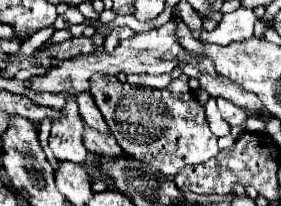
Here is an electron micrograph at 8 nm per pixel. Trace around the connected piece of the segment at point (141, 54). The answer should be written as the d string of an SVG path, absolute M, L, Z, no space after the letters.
M170 19L158 29L136 33L132 39L120 41L118 47L112 53L98 53L98 55L80 55L68 61L62 61L58 67L50 69L46 75L38 75L30 79L28 89L34 93L80 93L90 89L90 79L94 75L118 75L118 73L146 73L146 75L162 75L170 73L174 67L178 67L178 61L188 61L186 53L182 53L182 47L178 41L174 41L174 29L176 21Z

